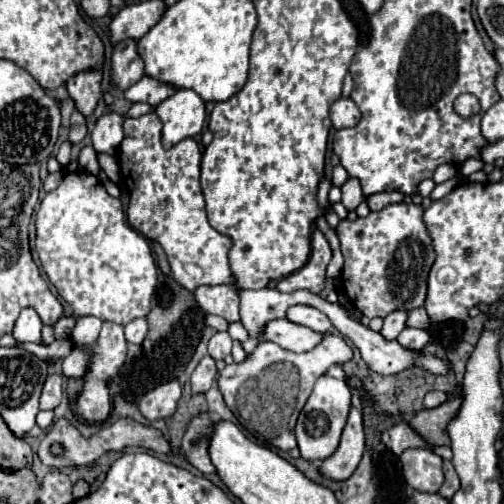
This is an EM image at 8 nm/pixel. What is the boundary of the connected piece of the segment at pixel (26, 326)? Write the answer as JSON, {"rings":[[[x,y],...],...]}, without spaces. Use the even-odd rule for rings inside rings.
{"rings":[[[27,307],[19,313],[17,321],[15,321],[15,327],[13,327],[13,337],[17,341],[29,341],[29,343],[37,343],[37,345],[43,345],[43,339],[41,339],[41,319],[39,315],[35,313],[35,309]]]}

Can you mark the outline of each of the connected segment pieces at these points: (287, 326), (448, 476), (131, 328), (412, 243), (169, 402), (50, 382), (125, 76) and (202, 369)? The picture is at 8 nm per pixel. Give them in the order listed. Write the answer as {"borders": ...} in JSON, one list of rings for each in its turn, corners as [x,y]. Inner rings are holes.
{"borders":[[[[287,319],[271,321],[263,333],[265,341],[273,341],[293,353],[311,351],[315,345],[319,345],[319,341],[323,341],[323,337],[325,337],[323,333],[315,333],[315,331],[311,331],[303,325],[295,325]]],[[[443,461],[443,473],[445,473],[445,483],[443,483],[443,487],[439,489],[439,495],[445,497],[445,499],[451,499],[451,497],[457,493],[459,485],[461,485],[461,483],[459,483],[459,477],[457,477],[453,465],[451,465],[451,461]]],[[[143,317],[139,319],[133,319],[131,323],[125,325],[125,339],[129,343],[135,343],[135,345],[141,345],[143,339],[147,335],[147,321]]],[[[395,203],[381,211],[369,213],[365,219],[345,219],[335,231],[345,257],[341,271],[343,287],[353,305],[365,317],[385,317],[395,309],[411,311],[423,307],[427,275],[435,261],[431,237],[423,223],[423,207],[413,203]]],[[[173,379],[173,381],[161,383],[155,389],[147,391],[139,399],[139,409],[149,421],[165,419],[175,413],[179,397],[181,397],[181,385],[179,385],[179,381]]],[[[49,375],[45,385],[43,385],[43,393],[41,393],[41,409],[55,409],[61,403],[63,397],[63,379],[61,375]]],[[[125,39],[117,43],[111,55],[111,83],[117,89],[125,91],[131,85],[135,85],[143,75],[145,71],[143,71],[143,61],[139,59],[137,53],[137,41]]],[[[205,355],[201,359],[201,363],[197,365],[197,369],[193,371],[191,375],[191,387],[193,387],[193,393],[207,393],[211,383],[215,381],[217,377],[217,367],[215,367],[215,361]]]]}

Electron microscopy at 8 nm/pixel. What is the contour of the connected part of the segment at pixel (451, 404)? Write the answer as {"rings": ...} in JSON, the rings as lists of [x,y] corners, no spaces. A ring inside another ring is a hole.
{"rings":[[[453,397],[447,399],[443,405],[435,407],[435,409],[425,409],[421,411],[417,417],[413,417],[409,421],[409,425],[427,439],[427,443],[435,445],[449,445],[449,435],[447,435],[447,425],[449,421],[457,415],[459,407],[463,403],[463,397]],[[427,425],[427,427],[425,427]]]}

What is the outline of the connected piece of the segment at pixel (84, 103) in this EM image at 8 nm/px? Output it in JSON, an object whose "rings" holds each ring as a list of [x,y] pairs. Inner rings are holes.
{"rings":[[[85,69],[75,77],[67,79],[67,91],[75,101],[75,107],[83,115],[91,115],[97,101],[101,99],[101,71],[99,69]]]}

